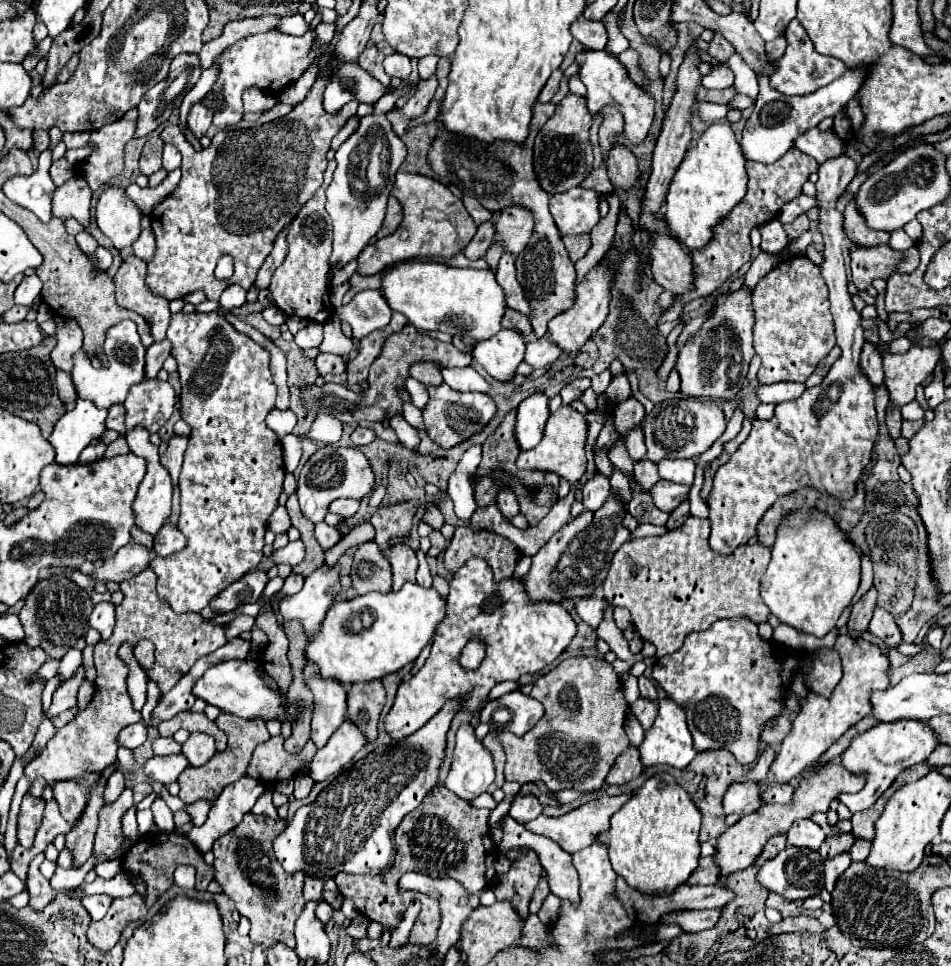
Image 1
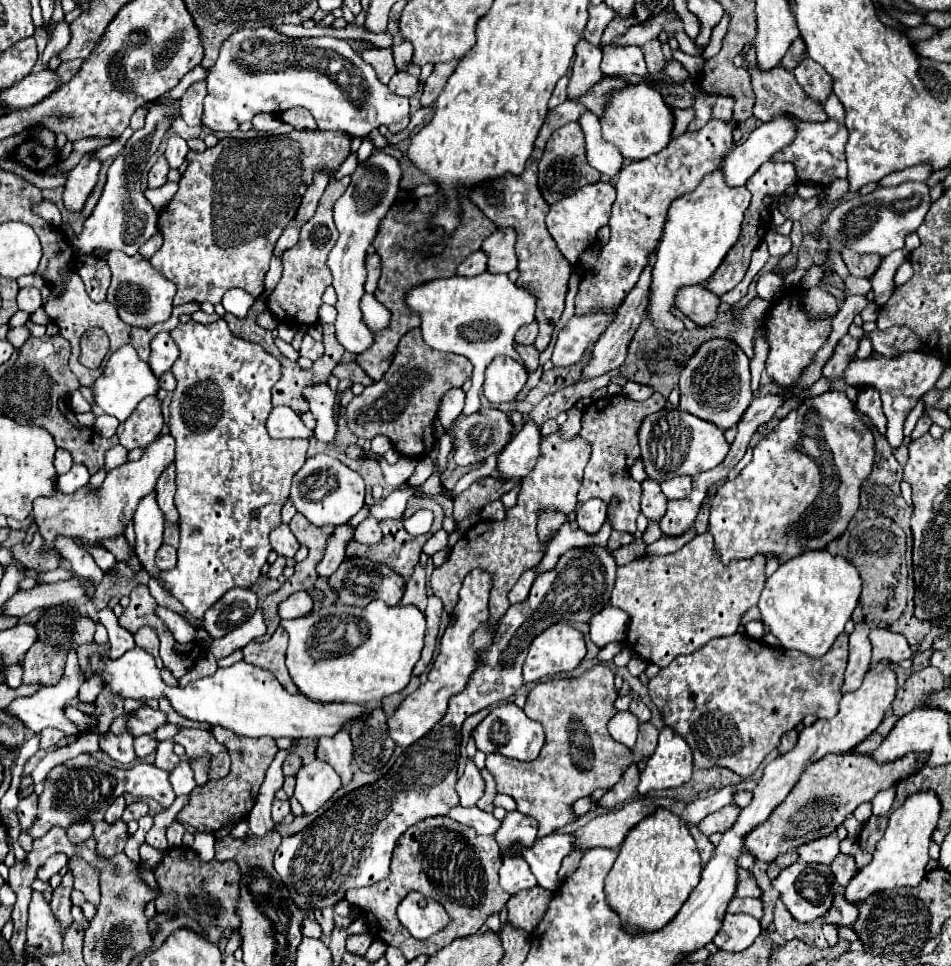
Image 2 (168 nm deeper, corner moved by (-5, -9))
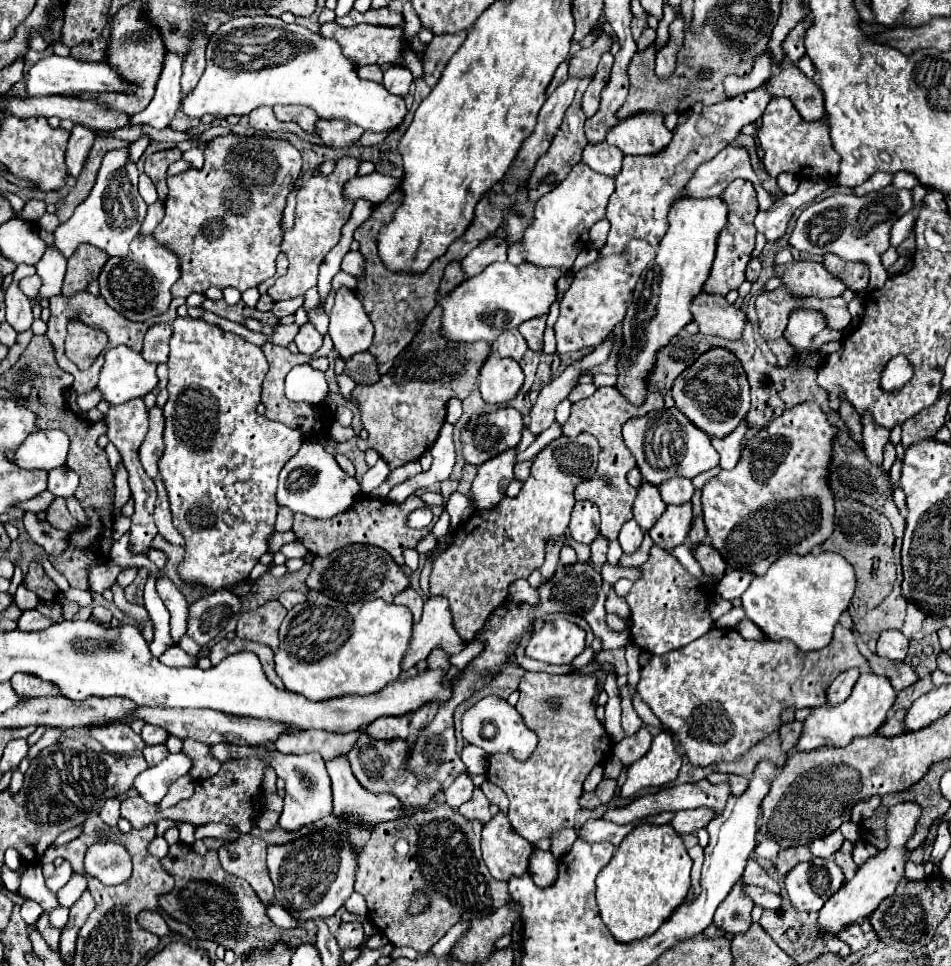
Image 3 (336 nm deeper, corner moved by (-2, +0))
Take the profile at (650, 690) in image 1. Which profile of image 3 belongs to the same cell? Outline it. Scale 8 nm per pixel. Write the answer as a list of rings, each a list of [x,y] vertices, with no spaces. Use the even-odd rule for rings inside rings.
[[[624,686],[622,696],[624,696],[622,698],[622,730],[624,730],[624,736],[634,736],[642,728],[642,720],[636,714],[634,706],[632,706],[632,698],[628,694],[628,686]]]

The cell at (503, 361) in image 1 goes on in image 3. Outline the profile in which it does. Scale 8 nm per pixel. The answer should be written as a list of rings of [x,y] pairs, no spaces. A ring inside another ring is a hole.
[[[496,352],[486,360],[480,370],[478,388],[488,404],[502,404],[512,400],[524,382],[524,374],[520,364],[508,358],[496,356]]]

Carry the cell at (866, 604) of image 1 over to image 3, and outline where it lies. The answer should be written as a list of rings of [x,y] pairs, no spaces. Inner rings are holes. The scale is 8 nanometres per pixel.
[[[850,668],[850,670],[842,672],[842,674],[828,686],[828,690],[826,690],[826,700],[828,700],[828,704],[832,704],[832,706],[842,704],[842,702],[850,696],[850,692],[852,692],[856,680],[858,680],[858,674],[860,674],[858,668]]]

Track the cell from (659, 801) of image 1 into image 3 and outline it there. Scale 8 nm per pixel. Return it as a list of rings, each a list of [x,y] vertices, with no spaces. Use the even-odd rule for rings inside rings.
[[[642,824],[642,826],[634,828],[616,848],[614,858],[600,872],[600,876],[596,880],[596,886],[598,886],[596,900],[598,900],[600,916],[602,916],[602,922],[606,924],[606,928],[610,930],[610,934],[614,936],[614,940],[616,942],[634,942],[634,940],[652,936],[672,916],[672,912],[688,898],[690,866],[692,866],[692,860],[688,858],[688,852],[686,852],[680,836],[676,836],[676,832],[672,832],[672,828],[668,824],[662,824],[662,826]]]

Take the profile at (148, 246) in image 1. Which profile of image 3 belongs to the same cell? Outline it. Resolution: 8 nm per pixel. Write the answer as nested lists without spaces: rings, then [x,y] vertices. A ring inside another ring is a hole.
[[[158,200],[158,202],[154,202],[152,206],[148,206],[146,218],[144,218],[144,222],[142,222],[142,232],[144,232],[144,234],[152,234],[154,228],[160,224],[162,218],[164,218],[164,204]]]

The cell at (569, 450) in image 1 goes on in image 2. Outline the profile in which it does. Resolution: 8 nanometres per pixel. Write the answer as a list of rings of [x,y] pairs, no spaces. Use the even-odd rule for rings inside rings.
[[[553,433],[543,439],[541,443],[541,457],[537,459],[537,465],[533,471],[521,479],[521,491],[519,491],[519,501],[517,505],[507,513],[505,521],[481,521],[473,525],[463,539],[455,543],[451,549],[449,559],[437,567],[431,575],[431,587],[433,593],[445,603],[445,609],[451,613],[455,607],[455,601],[459,599],[457,593],[461,589],[461,581],[465,575],[475,569],[487,569],[493,575],[493,589],[491,589],[491,599],[489,599],[489,613],[493,623],[503,617],[503,613],[509,609],[507,593],[513,589],[517,579],[531,567],[535,567],[543,559],[543,545],[537,539],[535,525],[537,525],[537,515],[541,509],[557,509],[561,513],[571,513],[577,507],[577,491],[583,481],[583,469],[589,461],[591,445],[575,435],[573,439],[563,439],[561,433]]]

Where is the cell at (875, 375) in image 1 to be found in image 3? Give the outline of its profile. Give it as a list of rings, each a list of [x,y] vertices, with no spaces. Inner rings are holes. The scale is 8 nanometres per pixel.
[[[868,416],[862,418],[862,426],[864,426],[864,452],[866,452],[866,458],[870,460],[870,464],[874,466],[880,466],[882,464],[882,452],[884,452],[884,446],[890,438],[890,432],[888,428],[876,428],[872,424],[872,420],[868,420]]]

